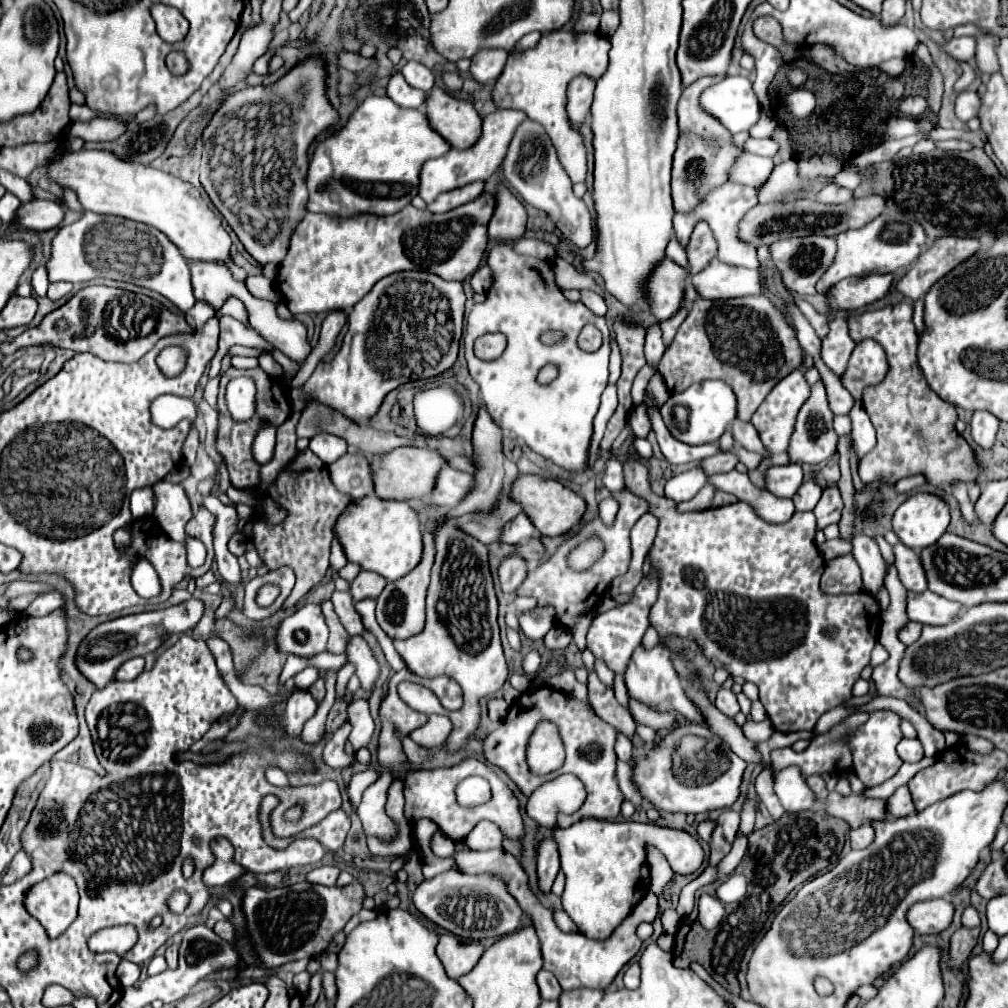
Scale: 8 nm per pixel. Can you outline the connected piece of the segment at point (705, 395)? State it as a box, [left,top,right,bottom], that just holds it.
[662,381,736,445]

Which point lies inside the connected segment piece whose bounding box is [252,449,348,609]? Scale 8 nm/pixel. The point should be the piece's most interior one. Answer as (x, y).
(303, 541)

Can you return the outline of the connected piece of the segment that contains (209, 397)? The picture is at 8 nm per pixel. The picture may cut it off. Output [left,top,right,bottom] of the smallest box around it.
[204,377,220,411]

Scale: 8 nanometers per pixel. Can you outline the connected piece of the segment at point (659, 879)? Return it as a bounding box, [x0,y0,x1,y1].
[648,847,674,895]

